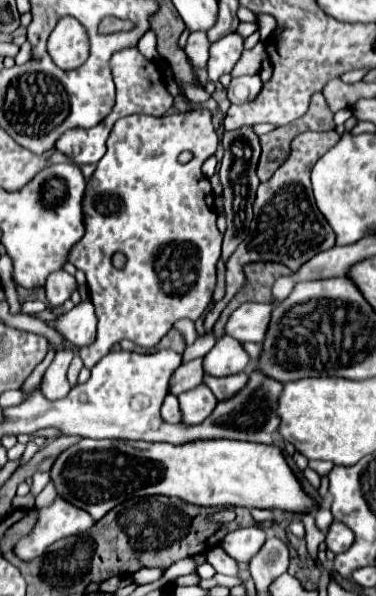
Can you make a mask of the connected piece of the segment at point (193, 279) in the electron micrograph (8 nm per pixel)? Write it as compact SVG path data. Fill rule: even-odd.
M193 108L193 110L187 110L187 112L181 112L181 114L165 114L161 118L155 118L155 116L145 116L145 114L139 114L139 116L125 116L121 120L117 120L117 124L113 126L111 134L109 134L109 140L107 140L107 152L105 156L99 160L97 164L97 170L95 174L89 178L87 182L87 188L85 188L85 198L83 198L83 212L85 212L85 236L81 240L81 244L77 244L77 248L73 248L73 256L69 256L69 262L73 262L77 268L81 268L87 276L87 286L89 286L89 298L95 306L95 314L97 314L97 340L87 346L87 348L81 348L79 350L79 356L85 364L85 368L93 368L105 354L111 352L111 346L119 344L121 340L131 340L135 342L137 346L141 348L153 348L157 344L157 340L161 340L177 320L181 318L189 318L189 320L197 320L205 310L207 306L211 304L211 298L213 298L213 288L216 286L216 265L221 257L221 238L223 234L217 230L215 226L215 218L217 218L217 212L215 212L215 196L213 196L213 188L211 188L211 182L207 180L207 176L201 172L201 164L207 156L215 154L217 150L217 144L219 144L219 138L215 134L215 128L211 124L211 112L207 108ZM181 152L193 152L193 158L191 162L187 164L179 164L177 162L177 156ZM115 252L123 252L127 256L127 264L125 268L117 270L113 264L111 264L111 256Z

